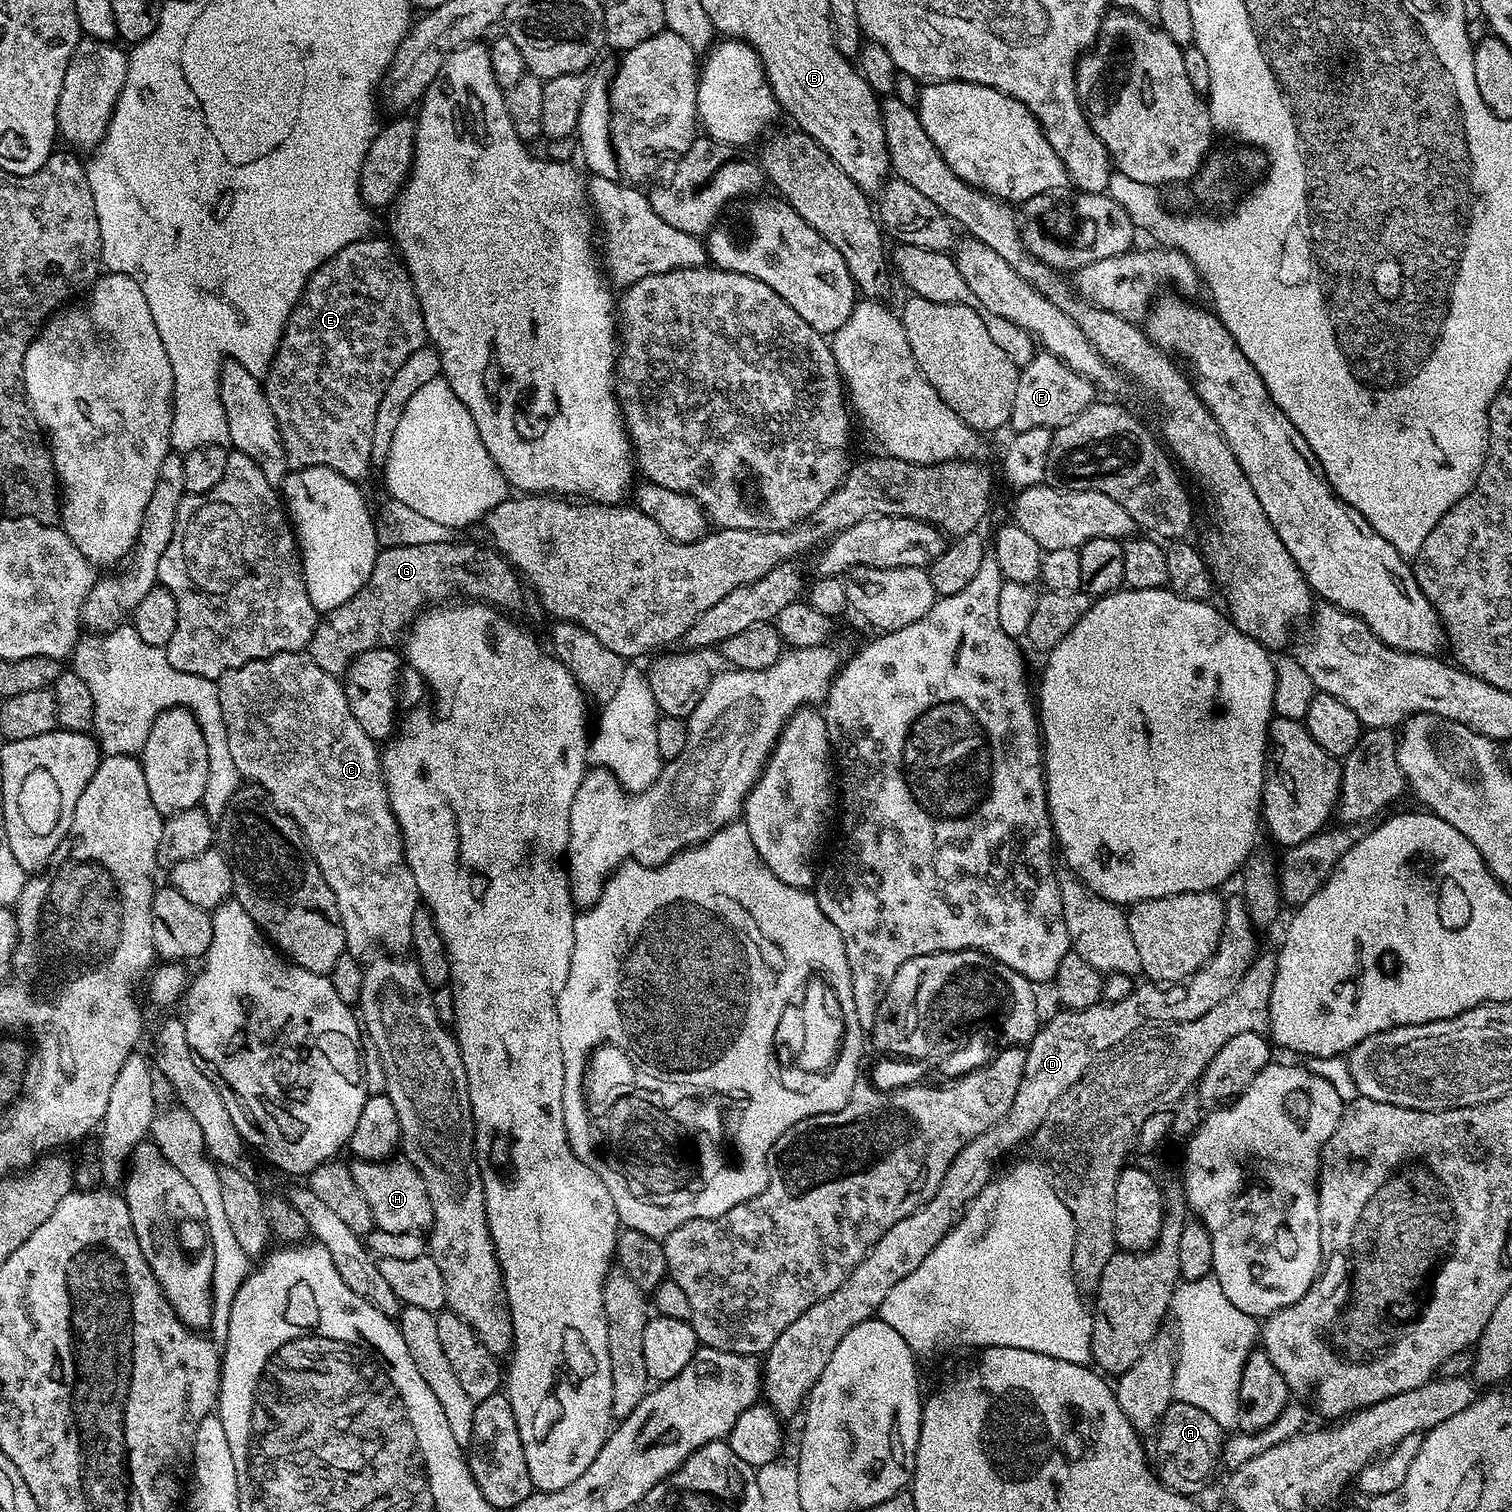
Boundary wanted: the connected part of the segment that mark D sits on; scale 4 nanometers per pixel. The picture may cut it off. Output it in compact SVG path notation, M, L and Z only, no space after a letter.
M1229 899L1224 905L1224 933L1220 935L1218 946L1204 967L1199 968L1193 976L1189 976L1183 982L1169 983L1167 986L1160 982L1137 983L1136 989L1126 998L1122 998L1122 1002L1114 1002L1113 1004L1101 1002L1089 1008L1061 1010L1056 1017L1041 1027L1031 1044L1027 1045L1026 1066L1022 1070L1022 1082L1018 1082L1018 1094L1014 1094L1014 1102L1010 1102L1010 1110L1006 1110L1006 1114L1002 1118L998 1118L998 1122L994 1122L994 1126L990 1126L982 1134L978 1134L978 1138L971 1140L965 1148L958 1150L954 1162L950 1162L946 1174L942 1174L942 1182L938 1186L934 1198L930 1198L922 1207L914 1210L914 1214L902 1218L902 1222L894 1222L894 1226L890 1226L890 1230L886 1230L886 1234L882 1234L882 1238L878 1238L878 1242L866 1254L866 1258L862 1258L862 1262L858 1262L858 1266L854 1266L854 1270L848 1275L846 1282L842 1282L842 1286L838 1286L838 1290L834 1290L834 1294L814 1302L814 1306L810 1306L810 1310L806 1310L806 1314L802 1314L797 1320L790 1322L790 1326L786 1326L786 1330L782 1330L778 1342L774 1342L772 1349L763 1357L762 1396L767 1404L776 1411L777 1416L781 1418L792 1416L796 1412L796 1407L799 1404L801 1407L807 1401L808 1393L818 1382L822 1370L826 1370L826 1362L830 1362L830 1354L834 1354L834 1350L838 1350L838 1342L842 1342L842 1338L846 1338L846 1334L850 1334L850 1330L854 1330L854 1326L873 1319L880 1311L882 1298L886 1298L886 1294L890 1294L890 1290L894 1290L894 1286L898 1286L898 1282L902 1282L902 1278L906 1278L906 1274L910 1274L910 1270L917 1268L926 1258L926 1254L930 1254L930 1250L934 1250L934 1246L938 1246L938 1242L942 1242L944 1235L964 1215L973 1198L993 1179L992 1167L995 1166L996 1159L1018 1147L1023 1140L1031 1141L1042 1126L1050 1106L1054 1106L1054 1102L1058 1102L1059 1096L1066 1094L1066 1090L1070 1090L1070 1086L1074 1086L1074 1082L1078 1082L1078 1078L1082 1078L1082 1074L1086 1074L1086 1070L1094 1061L1099 1060L1105 1052L1109 1052L1114 1046L1118 1046L1118 1042L1122 1042L1130 1034L1134 1034L1138 1029L1146 1028L1150 1024L1190 1022L1194 1018L1200 1018L1202 1014L1206 1014L1214 1006L1218 1006L1218 1002L1222 1002L1222 998L1227 998L1234 991L1234 986L1238 986L1238 982L1242 982L1246 970L1250 970L1250 966L1256 961L1258 955L1256 935L1258 935L1257 929L1254 927L1251 918L1248 917L1248 907L1244 904L1243 899Z

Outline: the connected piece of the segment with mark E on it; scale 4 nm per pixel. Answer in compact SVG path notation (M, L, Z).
M365 238L338 250L338 254L334 254L322 267L314 270L314 274L308 280L300 300L292 307L292 313L288 319L288 324L284 327L280 345L276 347L276 352L272 355L272 364L268 367L262 380L266 402L270 402L270 410L274 410L274 418L280 431L280 441L284 444L284 455L289 465L295 466L297 469L322 466L342 474L347 480L353 482L363 481L362 478L367 474L368 466L370 467L373 463L371 446L373 445L374 418L378 411L378 404L386 393L391 378L401 369L402 364L406 362L406 358L409 358L410 354L414 354L415 351L425 347L426 344L420 303L412 285L412 277L409 276L408 269L404 267L400 253L396 251L396 245L388 238L384 238L384 240L372 239Z

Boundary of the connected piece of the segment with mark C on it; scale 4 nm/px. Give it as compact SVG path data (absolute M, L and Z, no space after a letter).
M307 651L279 652L269 660L246 662L241 668L222 674L218 681L218 702L222 702L222 719L226 721L226 742L230 742L230 755L234 757L234 766L238 766L238 774L245 781L260 787L279 812L289 816L299 826L308 851L312 853L322 878L330 886L336 899L340 921L344 927L345 945L352 949L372 948L375 944L381 944L384 947L381 949L392 954L399 953L401 951L399 948L407 949L412 943L412 919L421 903L420 891L404 857L404 840L400 836L400 827L388 801L388 786L384 783L384 773L380 771L380 752L377 741L370 739L366 730L362 730L358 718L354 718L346 702L343 683L337 677L326 674L326 670L318 666L318 662L308 657Z

